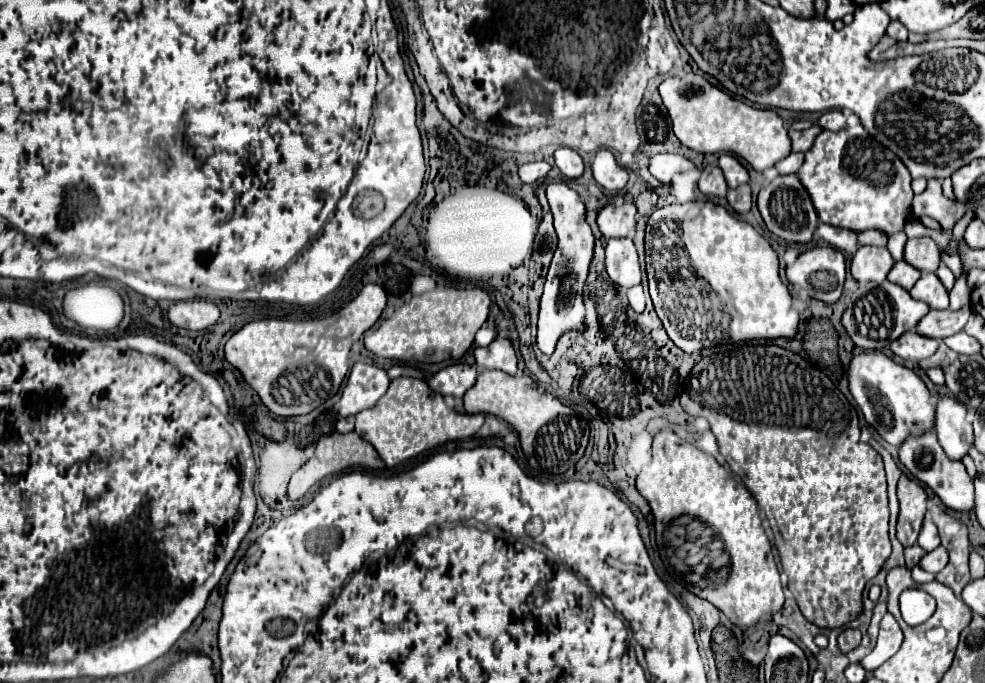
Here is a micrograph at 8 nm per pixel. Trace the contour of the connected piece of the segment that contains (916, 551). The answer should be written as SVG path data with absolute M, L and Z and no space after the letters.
M914 544L912 548L906 548L906 550L904 550L904 556L906 556L906 566L908 566L908 568L914 568L914 566L920 562L920 558L922 558L924 554L926 554L926 552L924 552L918 544Z

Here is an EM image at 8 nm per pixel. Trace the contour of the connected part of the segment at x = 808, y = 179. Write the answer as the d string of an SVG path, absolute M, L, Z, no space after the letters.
M862 124L852 126L852 128L842 128L840 132L828 132L822 130L812 148L804 154L804 164L798 170L798 178L806 192L812 198L812 204L816 208L816 214L820 222L838 226L838 228L848 228L854 232L862 230L880 230L884 234L894 234L904 230L904 222L908 212L912 210L912 188L910 188L910 172L906 166L900 162L900 158L890 150L884 148L876 138L872 138Z

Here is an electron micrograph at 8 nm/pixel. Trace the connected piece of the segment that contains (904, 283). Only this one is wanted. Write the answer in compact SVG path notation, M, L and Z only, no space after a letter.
M900 260L900 262L896 262L896 264L892 266L892 270L890 270L890 274L888 274L888 280L892 280L894 284L900 284L904 290L910 290L920 276L922 276L920 270L912 268L908 262Z

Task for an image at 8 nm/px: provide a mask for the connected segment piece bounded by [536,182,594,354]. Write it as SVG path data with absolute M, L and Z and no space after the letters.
M550 182L546 186L546 198L554 214L554 228L558 234L558 248L550 262L544 294L540 298L538 314L538 348L542 354L552 354L562 332L582 330L584 328L584 304L582 292L588 278L588 266L594 252L594 236L590 226L584 222L584 204L578 200L578 194L564 182Z

